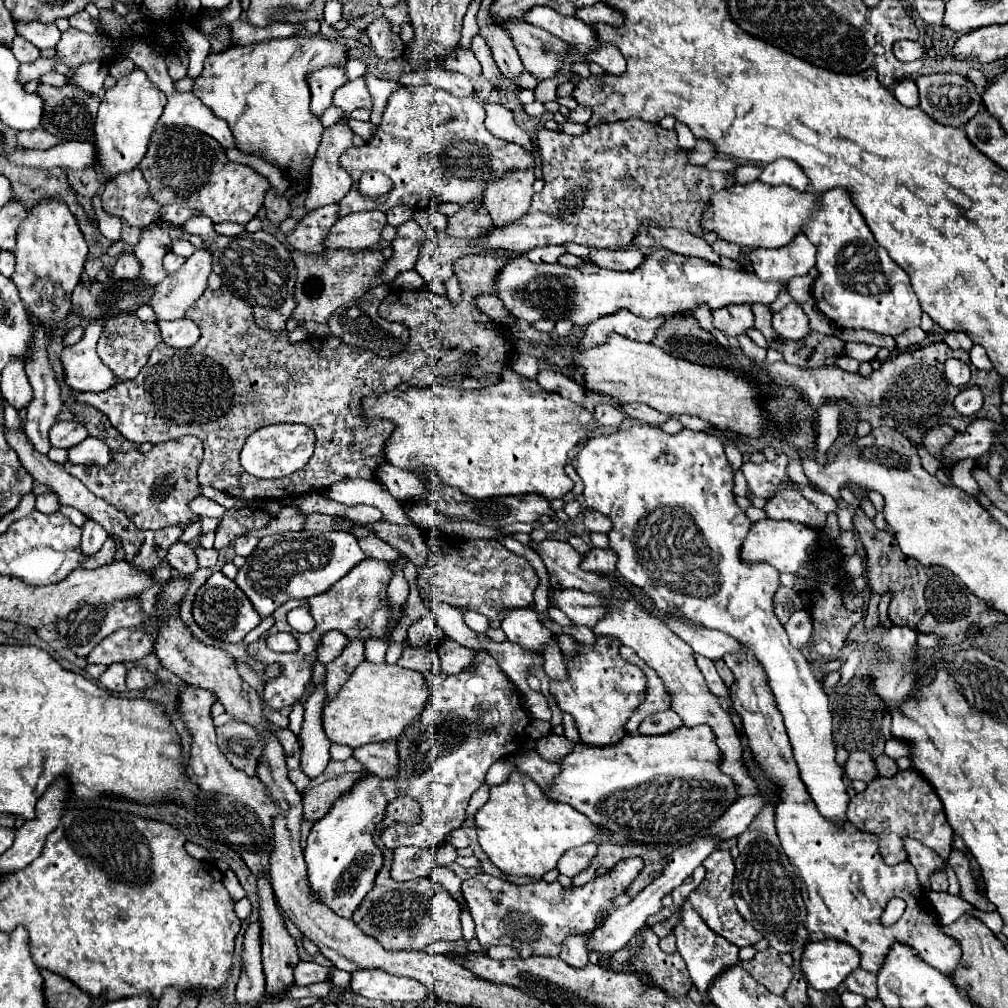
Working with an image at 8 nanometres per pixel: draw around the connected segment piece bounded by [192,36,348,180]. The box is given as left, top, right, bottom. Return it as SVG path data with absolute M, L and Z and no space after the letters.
M292 36L292 38L270 40L252 46L230 46L226 52L206 58L204 70L196 78L192 92L218 118L228 122L236 148L242 154L258 156L264 162L280 168L286 178L290 176L290 180L300 180L300 168L304 168L304 164L308 164L308 170L312 170L312 160L316 156L316 148L320 146L320 136L324 130L320 118L312 116L310 112L310 90L306 84L306 76L314 70L344 60L348 60L346 46L318 36Z

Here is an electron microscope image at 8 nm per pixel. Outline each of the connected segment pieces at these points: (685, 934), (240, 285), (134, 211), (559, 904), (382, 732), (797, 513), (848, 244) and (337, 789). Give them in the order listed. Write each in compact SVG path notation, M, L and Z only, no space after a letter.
M688 900L682 906L682 916L684 916L682 922L674 928L674 934L676 934L676 940L678 940L678 952L684 958L686 966L688 966L688 972L692 976L692 982L698 988L698 992L702 994L704 1002L712 1004L712 1000L708 996L708 988L710 988L712 980L716 980L716 976L720 976L720 972L724 972L724 970L740 964L740 956L738 956L740 948L734 946L732 942L728 942L726 938L718 936L716 932L712 932L704 924L704 920L696 914L696 910L688 904Z
M196 216L180 226L182 234L196 234L204 240L212 252L212 272L220 274L222 284L240 300L246 300L254 308L256 324L278 332L284 330L286 320L296 308L296 298L292 296L296 284L296 264L290 250L276 240L276 236L260 232L242 232L240 236L218 236L212 228L212 220L206 216Z
M138 168L110 178L100 198L108 214L126 220L130 226L144 228L160 220L160 204L152 200L148 182Z
M628 858L620 860L610 872L596 876L584 886L562 886L556 882L534 880L530 884L512 884L502 878L494 878L486 872L462 882L462 894L476 924L476 938L484 948L504 944L512 946L520 958L530 956L558 956L560 944L566 936L590 934L598 926L598 916L606 918L616 910L612 900L628 890L628 884L636 880L644 860Z
M362 662L340 694L324 708L322 726L330 742L358 748L372 742L398 740L408 724L412 724L420 712L428 706L428 684L422 672L400 668L398 664L372 664Z
M788 486L778 492L778 496L768 502L764 512L768 514L768 518L796 520L816 530L822 530L826 524L826 512L818 510L810 500L806 500L796 486Z
M844 188L820 194L820 208L814 212L804 234L816 246L816 266L820 270L812 286L812 296L816 288L814 300L818 310L838 328L864 328L896 338L908 328L920 326L922 308L908 274L874 240L864 216L860 216L860 210L852 204L852 196Z
M350 772L350 774L342 774L338 778L332 778L308 792L302 794L304 800L304 820L316 822L320 820L324 814L330 812L332 804L344 796L346 792L350 792L354 788L354 784L358 780L362 780L364 776L368 776L366 772Z

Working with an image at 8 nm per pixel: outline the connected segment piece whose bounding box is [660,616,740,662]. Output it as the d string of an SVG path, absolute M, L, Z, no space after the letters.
M662 616L660 620L664 624L668 624L670 630L676 632L686 644L690 644L696 654L702 654L702 656L706 656L714 662L720 660L728 652L738 652L740 650L740 644L724 632L700 628L696 624L686 622L686 620L674 620L674 618L668 618L668 616Z

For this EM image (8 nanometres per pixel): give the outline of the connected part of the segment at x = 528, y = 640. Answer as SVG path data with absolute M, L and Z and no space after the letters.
M532 608L508 612L502 620L502 630L510 642L536 652L544 652L544 644L554 640L554 634L540 622Z

